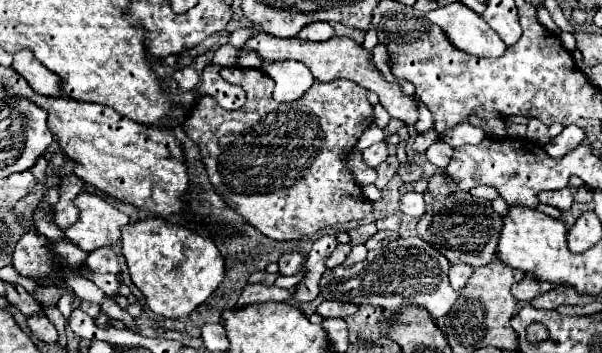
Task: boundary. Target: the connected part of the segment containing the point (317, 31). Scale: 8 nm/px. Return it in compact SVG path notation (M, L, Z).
M312 22L310 26L302 28L302 32L298 36L302 40L310 40L310 42L324 42L334 36L334 30L328 22Z

